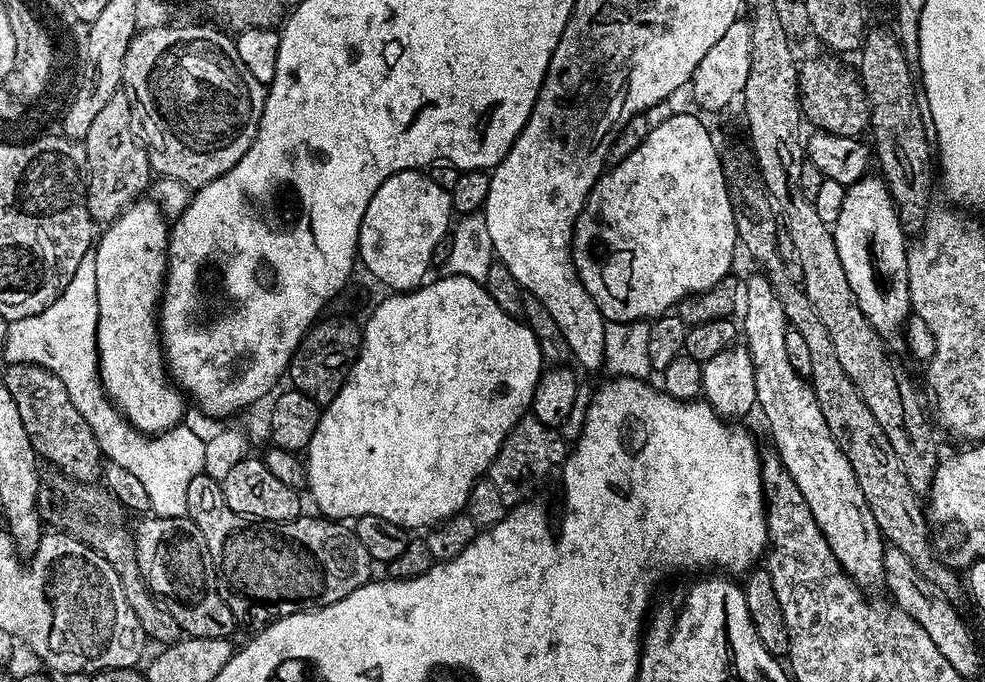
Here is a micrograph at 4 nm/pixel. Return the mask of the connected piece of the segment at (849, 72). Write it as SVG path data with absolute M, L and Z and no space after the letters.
M835 55L816 56L799 65L796 86L801 113L812 115L817 129L830 134L863 137L870 128L870 106L857 69L847 68Z

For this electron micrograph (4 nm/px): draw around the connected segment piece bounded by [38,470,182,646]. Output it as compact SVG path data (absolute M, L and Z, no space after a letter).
M59 470L51 474L53 476L45 475L40 481L38 506L41 521L53 529L65 532L67 536L73 536L75 540L89 544L95 552L102 554L102 558L106 558L106 562L110 562L110 566L114 566L114 570L118 570L118 578L122 582L122 590L126 590L130 610L134 610L138 626L142 626L149 641L157 640L160 646L176 643L182 636L178 622L174 622L171 614L156 602L145 586L144 579L140 577L136 561L136 537L130 527L130 520L128 524L126 509L113 498L107 487L99 483L83 484Z

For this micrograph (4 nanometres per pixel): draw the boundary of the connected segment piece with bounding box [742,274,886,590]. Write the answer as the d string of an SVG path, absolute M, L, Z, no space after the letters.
M757 274L743 281L742 312L743 308L742 340L754 362L756 403L759 411L764 411L764 420L772 431L775 455L784 463L790 478L794 478L794 486L802 490L802 498L806 498L818 530L822 530L842 570L859 588L871 590L875 584L883 585L885 538L878 522L874 522L874 514L870 514L866 494L862 494L862 486L858 486L846 454L834 442L830 426L826 426L826 417L818 406L811 383L790 366L786 354L788 319L767 276Z

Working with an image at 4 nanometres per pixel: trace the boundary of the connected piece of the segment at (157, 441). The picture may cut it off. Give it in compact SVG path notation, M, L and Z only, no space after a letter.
M88 255L78 262L78 270L74 270L74 278L62 290L62 294L46 310L33 316L18 318L8 326L6 346L2 349L5 361L13 364L36 364L40 368L52 372L66 386L66 394L70 394L70 402L78 409L78 414L86 418L86 426L94 430L94 438L98 442L101 453L111 463L122 466L122 470L130 470L138 482L146 489L148 507L157 516L178 518L187 516L186 490L190 490L190 482L201 476L206 462L206 440L192 428L177 426L159 434L148 435L139 432L116 409L116 405L104 395L104 384L100 380L100 353L96 351L96 331L98 330L98 274L96 273L95 255Z

